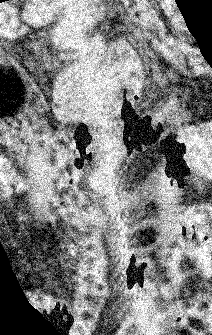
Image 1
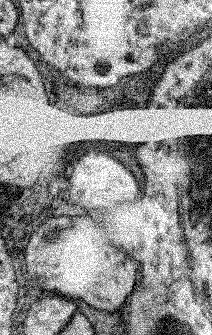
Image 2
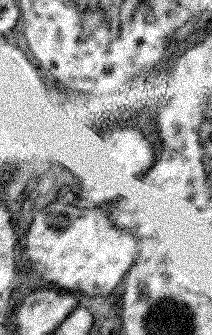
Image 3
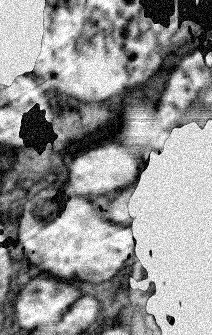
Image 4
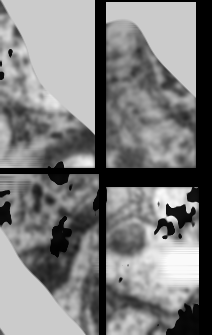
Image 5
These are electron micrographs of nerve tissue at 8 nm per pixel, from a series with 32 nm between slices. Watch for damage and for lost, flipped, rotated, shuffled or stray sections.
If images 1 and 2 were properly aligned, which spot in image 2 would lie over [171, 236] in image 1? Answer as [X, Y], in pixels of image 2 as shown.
[84, 53]

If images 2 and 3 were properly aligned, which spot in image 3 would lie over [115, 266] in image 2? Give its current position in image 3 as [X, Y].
[115, 250]

